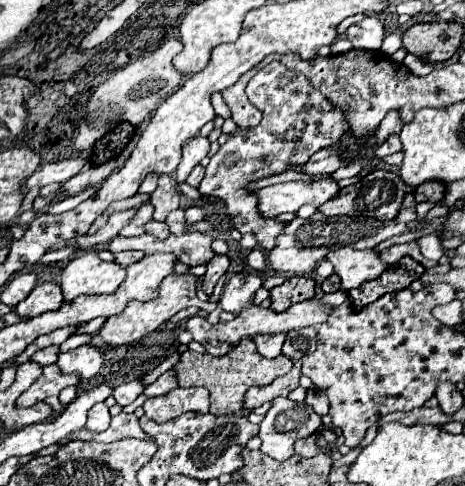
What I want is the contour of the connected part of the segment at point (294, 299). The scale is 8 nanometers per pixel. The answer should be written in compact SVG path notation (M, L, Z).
M294 276L288 278L282 286L270 290L270 308L276 312L284 312L288 306L310 300L314 296L314 280L308 276Z

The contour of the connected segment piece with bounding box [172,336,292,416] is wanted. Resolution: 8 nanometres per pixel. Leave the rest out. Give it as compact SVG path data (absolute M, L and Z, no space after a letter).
M250 336L242 338L236 348L232 348L224 356L212 356L208 352L192 352L186 350L180 354L180 362L172 368L178 380L178 386L204 386L210 392L210 414L222 416L222 414L238 414L242 412L242 398L250 386L264 386L276 380L278 376L286 374L292 368L292 360L286 356L278 358L264 358L258 350L256 344L252 342Z

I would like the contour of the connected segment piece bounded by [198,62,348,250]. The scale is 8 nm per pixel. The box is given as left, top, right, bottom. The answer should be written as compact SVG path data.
M280 62L266 64L248 82L246 94L252 104L262 110L264 118L256 128L236 130L230 140L220 146L220 150L210 158L198 190L206 196L222 198L228 206L226 214L236 224L234 228L242 234L254 232L258 246L270 250L276 244L276 236L284 230L284 224L256 214L256 198L252 198L252 192L244 190L246 184L262 176L284 172L288 166L304 164L314 152L338 142L348 132L348 124L340 110L332 108L318 90L312 90L310 82L302 74L284 68Z

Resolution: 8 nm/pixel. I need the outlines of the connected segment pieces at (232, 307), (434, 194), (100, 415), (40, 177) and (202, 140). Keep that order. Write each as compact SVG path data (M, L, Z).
M248 272L234 274L224 286L220 306L228 312L242 312L244 308L252 306L254 294L260 286L262 286L262 278L256 274L248 274Z
M424 182L424 186L418 186L414 190L414 200L416 202L432 202L438 204L444 196L444 186L440 186L440 182Z
M96 404L88 410L88 422L86 422L88 430L102 432L104 428L108 428L108 424L110 424L110 414L106 404Z
M78 156L78 158L68 158L68 160L56 160L56 162L50 162L46 164L44 168L36 170L26 182L24 182L24 188L26 190L32 190L32 188L44 188L48 184L54 184L54 182L66 182L68 178L76 176L84 166L88 164L88 158L86 156Z
M194 136L192 140L186 142L182 148L182 160L175 171L177 181L184 182L190 174L190 170L208 154L210 150L210 140L206 136Z

